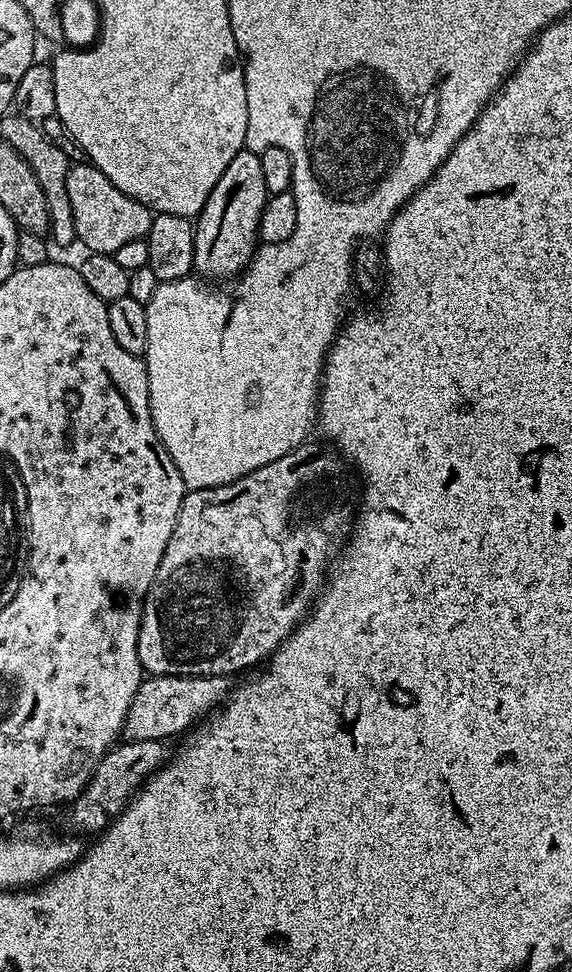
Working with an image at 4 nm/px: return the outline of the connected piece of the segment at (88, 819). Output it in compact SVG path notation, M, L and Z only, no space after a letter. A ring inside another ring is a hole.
M124 740L105 752L94 774L89 778L88 785L67 805L68 813L64 816L64 824L68 828L65 829L72 834L99 834L111 826L112 821L124 813L124 808L132 801L132 797L144 787L145 780L164 767L170 756L168 747L169 745L162 740Z

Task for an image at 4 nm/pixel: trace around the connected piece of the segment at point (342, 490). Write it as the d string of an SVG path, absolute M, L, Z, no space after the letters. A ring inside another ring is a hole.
M305 442L299 448L295 448L293 452L282 454L282 458L274 458L274 462L270 462L226 486L194 488L185 495L174 526L174 534L170 534L166 554L162 554L158 574L154 574L154 582L144 599L144 613L138 630L138 658L140 667L148 676L231 677L232 672L240 672L243 668L252 668L256 663L259 665L261 662L267 661L278 645L306 619L330 568L330 557L333 555L332 540L338 539L340 535L343 537L346 529L354 520L354 504L348 501L348 476L344 473L345 461L340 453L331 447L325 446L323 443L320 443L321 445L312 443Z

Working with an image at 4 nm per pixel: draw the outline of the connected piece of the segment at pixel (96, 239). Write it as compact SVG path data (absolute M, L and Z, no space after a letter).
M76 162L66 174L66 195L70 197L70 210L74 210L75 239L88 247L89 253L114 254L125 242L147 237L154 213L142 202L122 194L102 170L87 162Z

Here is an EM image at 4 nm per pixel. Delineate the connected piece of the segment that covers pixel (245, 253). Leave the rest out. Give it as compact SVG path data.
M252 150L234 154L222 178L218 178L218 186L210 190L210 198L206 198L204 209L194 220L193 262L201 277L232 278L248 267L249 260L256 254L260 219L268 198L259 155Z

